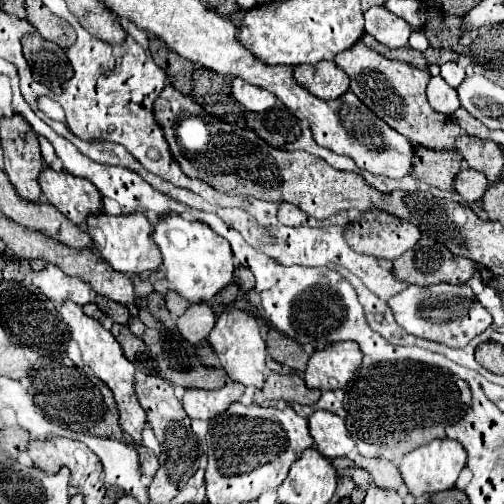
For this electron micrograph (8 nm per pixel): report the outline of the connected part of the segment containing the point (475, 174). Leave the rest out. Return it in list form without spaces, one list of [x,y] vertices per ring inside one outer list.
[[[463,169],[457,179],[455,179],[455,189],[457,193],[471,205],[475,201],[481,201],[481,197],[485,195],[487,191],[487,177],[479,171],[473,171],[473,169]]]

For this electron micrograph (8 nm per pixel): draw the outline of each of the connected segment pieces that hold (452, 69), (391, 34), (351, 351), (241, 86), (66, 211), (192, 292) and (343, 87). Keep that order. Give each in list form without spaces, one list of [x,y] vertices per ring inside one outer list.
[[[449,61],[449,63],[441,65],[441,77],[447,81],[447,85],[457,89],[461,85],[461,81],[465,79],[465,69],[461,69],[455,61]]]
[[[371,7],[369,11],[365,11],[365,31],[389,49],[397,49],[407,45],[413,29],[405,19],[397,17],[389,9]]]
[[[353,341],[335,343],[323,351],[315,351],[305,369],[309,389],[335,391],[343,389],[353,373],[361,367],[361,351]]]
[[[233,79],[233,97],[247,109],[247,111],[257,111],[257,113],[263,113],[263,111],[269,111],[277,97],[271,95],[267,89],[261,89],[257,85],[251,85],[243,79]]]
[[[45,169],[39,177],[39,185],[43,197],[75,225],[83,225],[89,215],[97,215],[103,209],[103,197],[93,183],[87,183],[87,179],[79,179],[65,171],[57,173]]]
[[[169,215],[155,225],[153,239],[163,255],[165,275],[171,289],[189,303],[209,303],[223,287],[233,283],[233,255],[227,239],[215,235],[211,227],[199,221],[187,221],[181,215]]]
[[[315,63],[293,69],[295,81],[319,99],[339,99],[349,91],[347,75],[335,63]]]

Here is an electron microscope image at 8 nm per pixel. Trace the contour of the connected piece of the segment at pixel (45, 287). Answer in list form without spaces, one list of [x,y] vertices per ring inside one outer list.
[[[45,265],[43,271],[33,273],[33,285],[37,285],[49,299],[63,303],[73,301],[77,305],[91,303],[91,285],[83,283],[79,277],[65,275],[55,265]]]

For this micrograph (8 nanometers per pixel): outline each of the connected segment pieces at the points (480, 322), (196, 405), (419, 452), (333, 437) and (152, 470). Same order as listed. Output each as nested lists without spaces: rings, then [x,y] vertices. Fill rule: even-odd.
[[[439,283],[431,287],[409,285],[405,291],[389,299],[389,307],[395,315],[395,321],[411,335],[423,337],[429,341],[443,343],[447,347],[465,347],[473,337],[491,327],[491,313],[475,299],[469,285],[451,285]]]
[[[229,381],[225,387],[217,391],[201,391],[187,389],[183,395],[183,407],[191,419],[213,419],[227,411],[227,407],[241,399],[245,387]]]
[[[437,439],[437,441],[431,441],[429,445],[423,445],[423,447],[411,451],[409,455],[405,455],[399,463],[399,473],[403,477],[407,491],[413,497],[419,497],[423,493],[433,495],[433,493],[439,493],[439,491],[447,491],[455,485],[461,469],[465,467],[465,461],[467,461],[465,449],[457,441]]]
[[[315,411],[309,417],[309,431],[315,439],[317,451],[327,459],[347,457],[355,449],[355,441],[347,431],[345,421],[331,411]]]
[[[137,449],[139,451],[139,461],[141,461],[141,473],[145,473],[147,477],[153,477],[155,473],[157,473],[157,469],[159,469],[159,461],[157,461],[157,457],[151,453],[151,451],[147,451],[147,449]]]

